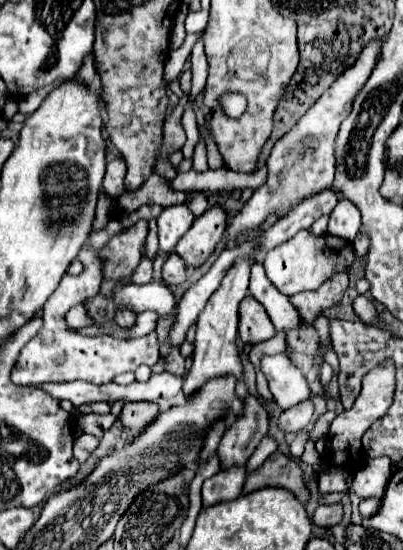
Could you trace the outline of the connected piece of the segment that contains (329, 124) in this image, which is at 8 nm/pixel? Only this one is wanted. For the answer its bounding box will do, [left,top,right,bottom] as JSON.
[227,40,383,242]

